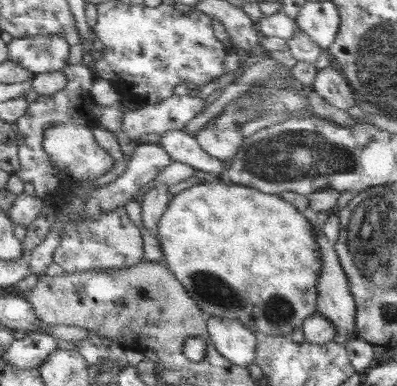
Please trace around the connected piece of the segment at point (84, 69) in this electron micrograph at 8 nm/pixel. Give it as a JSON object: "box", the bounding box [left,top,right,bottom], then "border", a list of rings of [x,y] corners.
{"box":[16,62,100,197],"border":[[[81,62],[76,65],[64,67],[63,73],[67,76],[68,84],[64,90],[55,92],[50,97],[39,95],[35,101],[30,102],[30,108],[22,119],[18,119],[18,144],[21,170],[16,174],[24,181],[30,182],[38,197],[46,197],[60,188],[60,180],[64,173],[49,160],[49,154],[44,148],[46,128],[56,123],[74,123],[93,129],[100,125],[94,116],[95,97],[92,96],[91,88],[95,83],[96,74],[91,68]]]}

